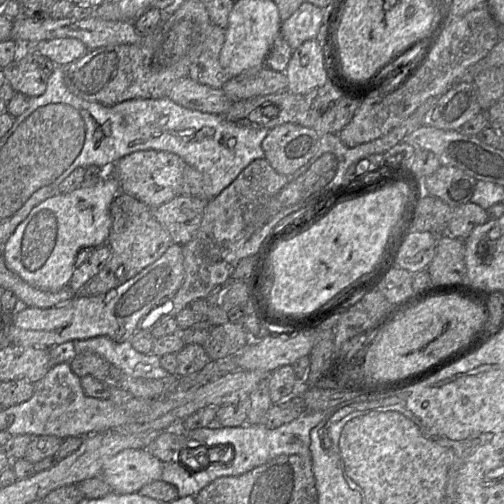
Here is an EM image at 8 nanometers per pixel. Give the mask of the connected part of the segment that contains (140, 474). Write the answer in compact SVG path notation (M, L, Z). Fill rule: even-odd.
M125 449L106 460L101 477L112 492L137 493L145 485L161 480L163 464L147 449Z

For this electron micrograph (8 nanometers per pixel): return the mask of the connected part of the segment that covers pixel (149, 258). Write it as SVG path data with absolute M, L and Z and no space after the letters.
M120 192L111 204L110 212L112 226L107 243L111 246L112 255L100 272L85 284L78 294L88 296L105 294L135 277L144 268L158 260L174 244L168 232L154 218L153 211L135 197Z

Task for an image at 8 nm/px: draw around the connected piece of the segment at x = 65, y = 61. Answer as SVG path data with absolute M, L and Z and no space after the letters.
M56 38L32 44L32 50L48 57L56 66L67 66L84 56L89 49L76 38Z

